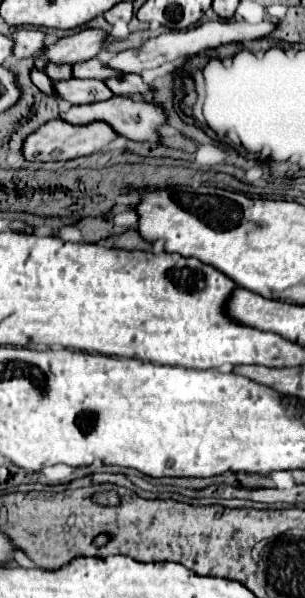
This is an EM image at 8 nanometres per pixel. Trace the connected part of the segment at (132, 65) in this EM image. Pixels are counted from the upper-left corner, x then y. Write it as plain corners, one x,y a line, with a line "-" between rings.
217,20
217,22
205,22
205,24
199,24
195,28
189,28
189,30
177,30
177,32
167,32
167,34
161,34
153,40
149,40
145,46
141,46
137,52
133,50
125,50
125,52
119,52
115,54
107,64
111,68
117,68
121,72
133,72
133,74
141,74
143,70
147,68
157,68
165,62
171,62
175,60
179,54
197,54
197,52
203,52
203,50
209,50
209,48
217,48
221,44
227,44
227,42
249,42
249,40
257,40
257,38
263,38
267,36
269,32
273,32
275,24
273,22
259,22
259,24
249,24
249,22
237,22
237,20

